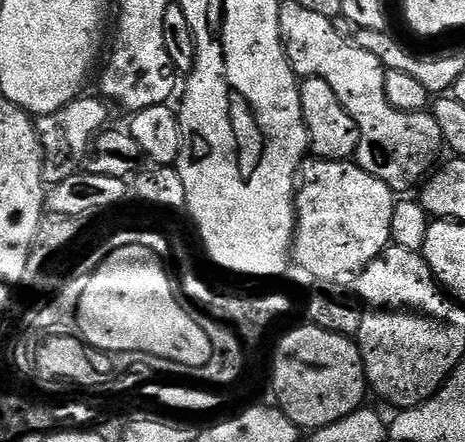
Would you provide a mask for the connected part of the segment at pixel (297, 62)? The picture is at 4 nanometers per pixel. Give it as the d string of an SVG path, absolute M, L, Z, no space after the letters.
M342 31L337 36L282 36L283 48L296 75L301 78L320 76L333 87L334 93L359 125L357 163L369 174L381 178L390 188L402 190L420 183L436 167L439 147L444 147L443 131L430 111L399 112L385 94L385 65L369 50L357 47Z

